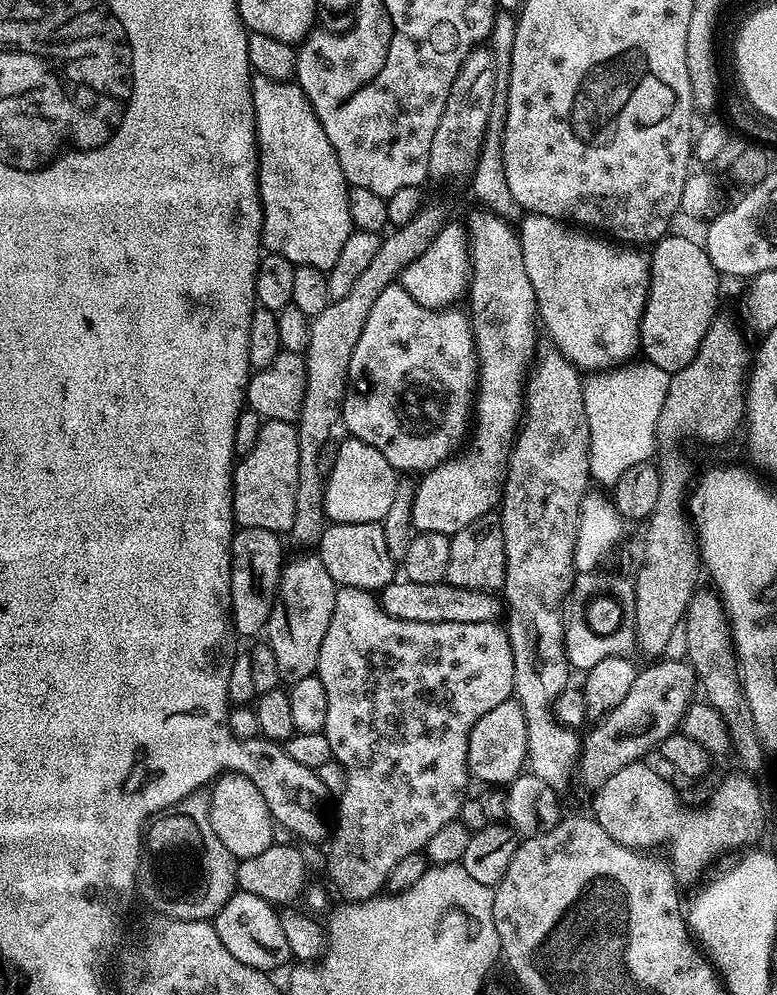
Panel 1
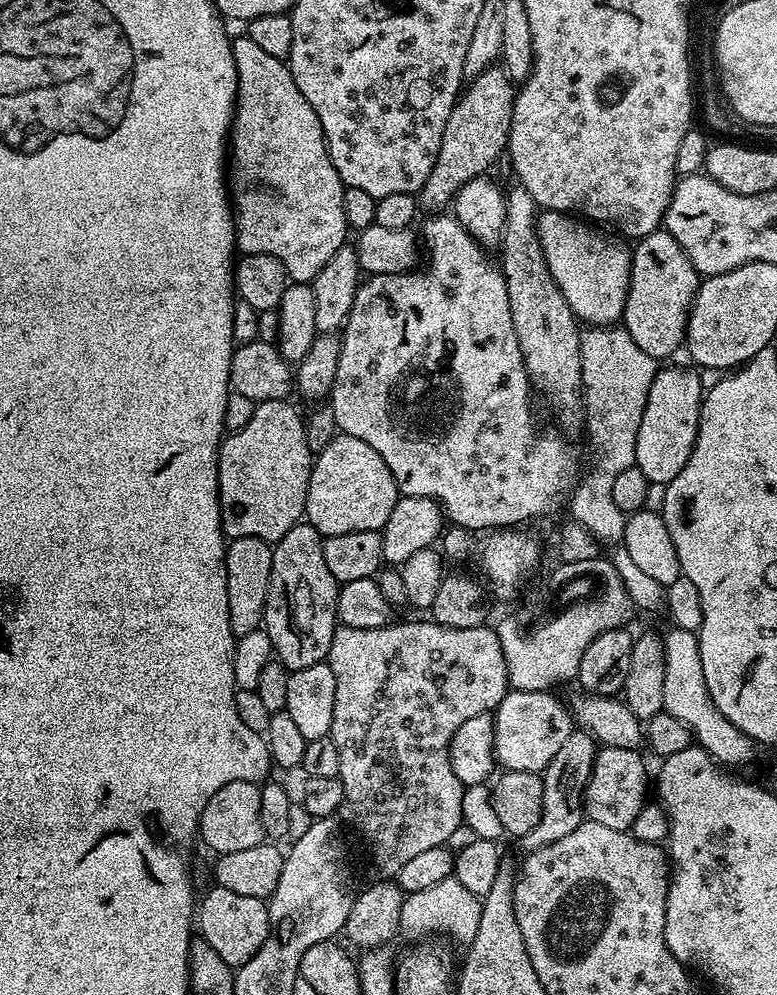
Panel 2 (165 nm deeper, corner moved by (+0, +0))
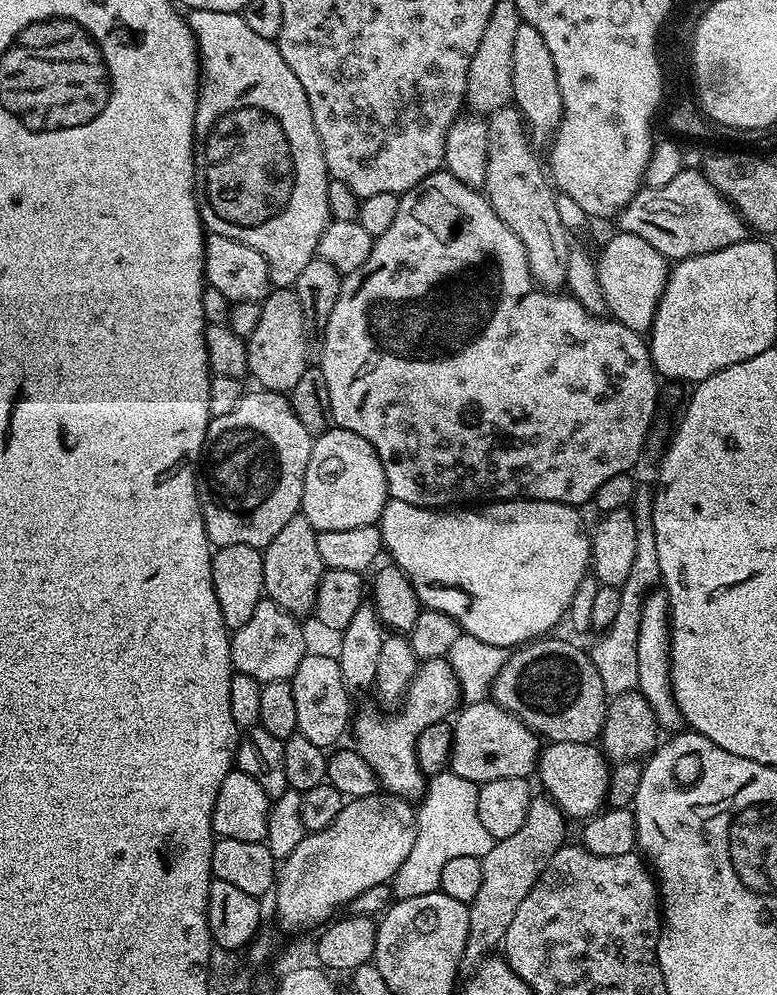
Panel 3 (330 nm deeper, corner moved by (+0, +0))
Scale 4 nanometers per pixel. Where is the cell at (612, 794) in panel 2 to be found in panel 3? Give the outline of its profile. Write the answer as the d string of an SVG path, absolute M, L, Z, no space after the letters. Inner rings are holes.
M548 742L543 745L538 761L538 777L552 803L564 811L565 817L572 816L583 822L605 807L608 798L610 764L603 751L595 743Z

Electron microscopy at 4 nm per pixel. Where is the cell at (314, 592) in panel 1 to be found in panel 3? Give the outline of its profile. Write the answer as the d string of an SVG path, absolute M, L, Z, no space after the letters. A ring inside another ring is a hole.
M298 514L278 530L274 542L262 549L264 554L264 595L291 616L304 618L316 606L318 582L326 571L322 558L318 554L317 530L310 522Z

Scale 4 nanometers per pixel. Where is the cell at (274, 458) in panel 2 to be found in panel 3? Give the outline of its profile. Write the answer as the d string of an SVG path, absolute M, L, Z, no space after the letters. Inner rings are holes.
M245 391L230 414L212 417L206 430L196 493L208 543L216 548L241 544L262 550L300 512L313 433L298 422L285 393L255 391Z

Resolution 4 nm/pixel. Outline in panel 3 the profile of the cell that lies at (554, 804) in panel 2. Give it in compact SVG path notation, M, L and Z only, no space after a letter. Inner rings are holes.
M544 794L533 795L530 810L526 810L526 822L510 838L495 841L493 849L482 859L482 890L468 905L470 914L470 930L466 938L466 950L463 963L469 966L480 964L489 959L492 952L501 947L506 930L518 906L522 906L522 898L530 894L534 882L546 870L550 858L554 858L556 851L565 847L564 811Z

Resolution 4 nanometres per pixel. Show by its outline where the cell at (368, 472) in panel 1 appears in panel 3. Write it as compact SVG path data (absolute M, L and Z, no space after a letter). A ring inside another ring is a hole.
M332 426L313 439L300 512L317 532L358 530L358 526L376 524L389 499L382 462L376 448L370 446L366 438L345 428Z

